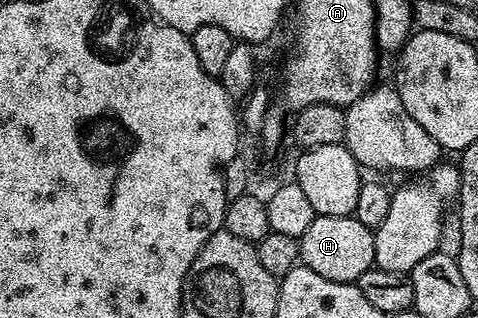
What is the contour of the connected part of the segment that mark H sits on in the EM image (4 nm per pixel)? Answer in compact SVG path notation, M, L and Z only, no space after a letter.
M352 214L349 216L316 216L315 220L305 230L305 234L298 237L299 258L302 267L313 270L313 274L321 274L321 278L329 278L329 282L354 284L370 268L375 267L375 234Z

